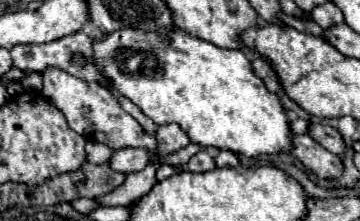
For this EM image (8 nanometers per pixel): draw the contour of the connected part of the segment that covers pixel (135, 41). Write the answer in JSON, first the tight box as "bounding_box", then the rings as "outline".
{"bounding_box":[96,28,294,158],"outline":[[[124,28],[104,36],[104,40],[96,40],[96,62],[100,62],[104,74],[112,78],[114,90],[130,98],[148,118],[152,118],[158,126],[176,122],[188,134],[190,142],[202,148],[214,146],[242,154],[246,158],[254,158],[258,154],[290,152],[294,148],[288,116],[278,94],[272,94],[262,78],[254,74],[250,60],[242,50],[218,48],[212,42],[194,38],[182,30],[172,32],[172,40],[168,42],[156,32],[146,34]]]}

